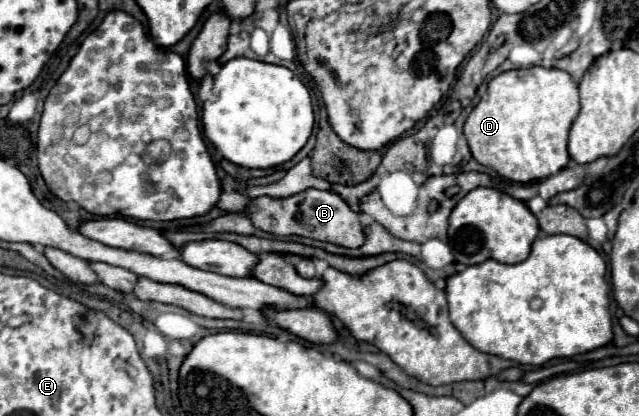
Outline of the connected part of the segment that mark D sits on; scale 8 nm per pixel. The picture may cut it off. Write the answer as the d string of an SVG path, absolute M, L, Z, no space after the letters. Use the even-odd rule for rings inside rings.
M531 66L495 76L481 102L465 122L465 138L473 158L507 180L531 182L547 178L569 164L567 136L579 114L577 82L565 70Z

